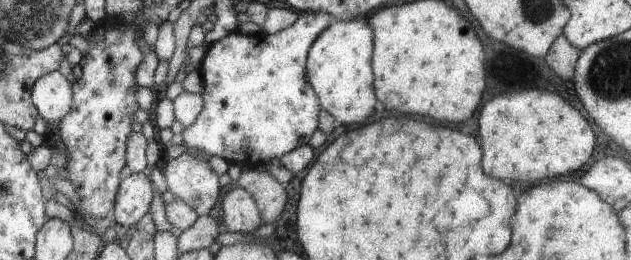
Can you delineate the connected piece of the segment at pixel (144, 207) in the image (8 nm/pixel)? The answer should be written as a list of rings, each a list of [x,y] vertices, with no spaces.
[[[132,173],[124,178],[119,186],[117,204],[112,212],[114,222],[125,228],[137,224],[149,212],[153,197],[153,184],[145,174]]]

